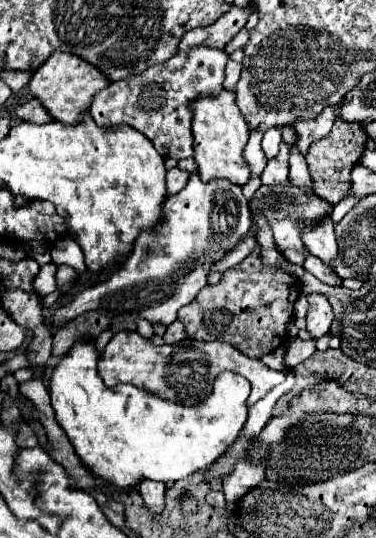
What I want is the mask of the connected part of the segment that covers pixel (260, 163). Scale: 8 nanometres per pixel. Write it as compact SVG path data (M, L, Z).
M251 131L249 143L247 143L245 151L243 151L243 157L245 157L245 161L249 161L249 169L251 169L251 177L243 187L243 193L245 193L247 199L253 197L257 187L261 187L261 173L263 173L263 169L267 165L267 157L265 157L265 153L261 149L261 137L263 137L263 133Z

